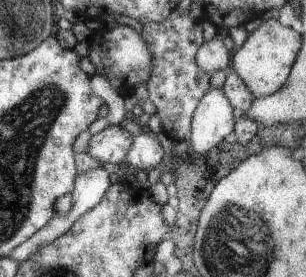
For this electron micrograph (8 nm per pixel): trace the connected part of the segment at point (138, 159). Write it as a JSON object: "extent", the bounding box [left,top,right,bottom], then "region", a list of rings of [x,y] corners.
{"extent":[127,131,165,171],"region":[[[141,131],[139,135],[133,137],[133,145],[127,153],[127,163],[141,171],[141,169],[155,169],[165,157],[165,149],[157,141],[157,137],[149,131]]]}

